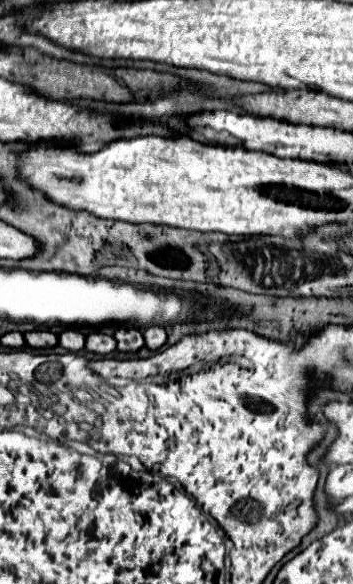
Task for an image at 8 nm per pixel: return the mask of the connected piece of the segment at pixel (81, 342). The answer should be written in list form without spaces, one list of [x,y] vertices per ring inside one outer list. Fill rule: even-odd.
[[[67,329],[59,335],[59,345],[67,351],[81,351],[85,347],[85,335],[75,329]]]

